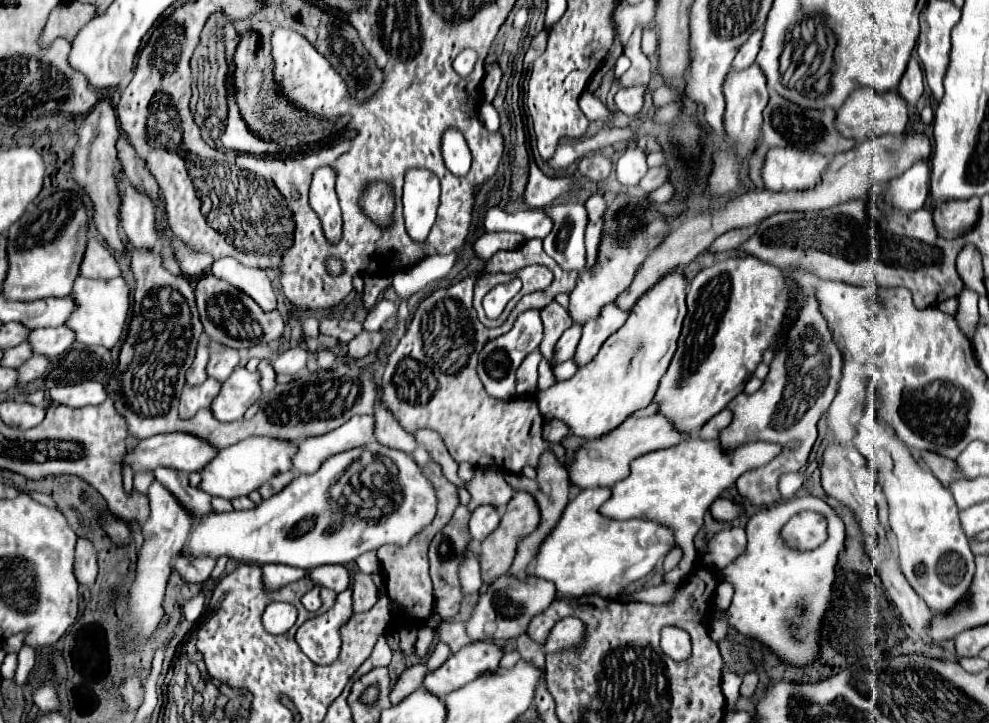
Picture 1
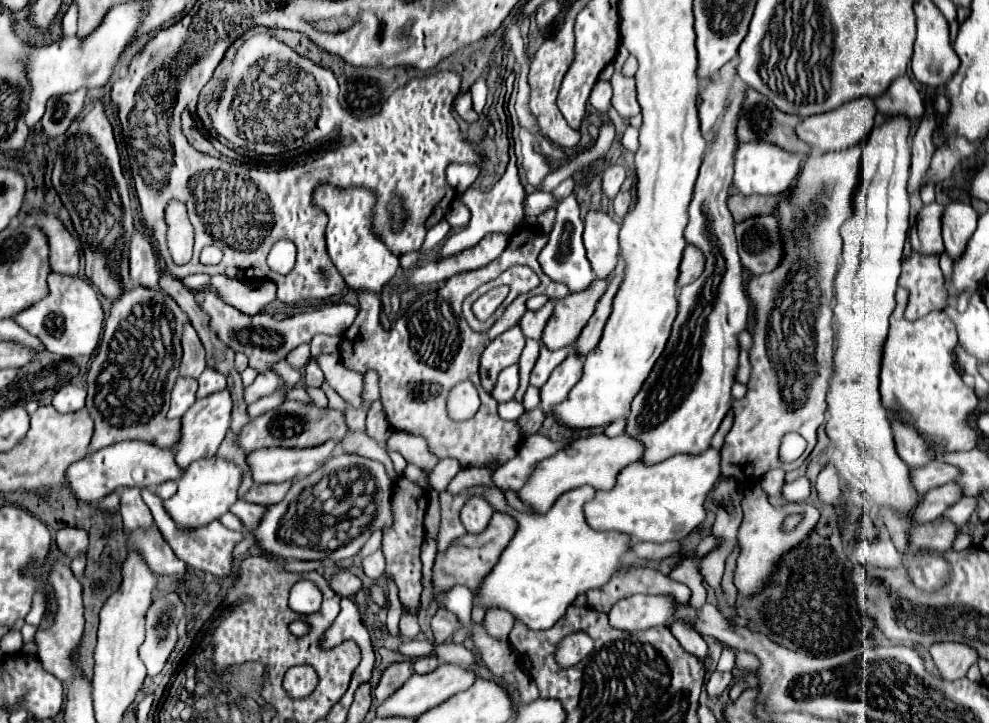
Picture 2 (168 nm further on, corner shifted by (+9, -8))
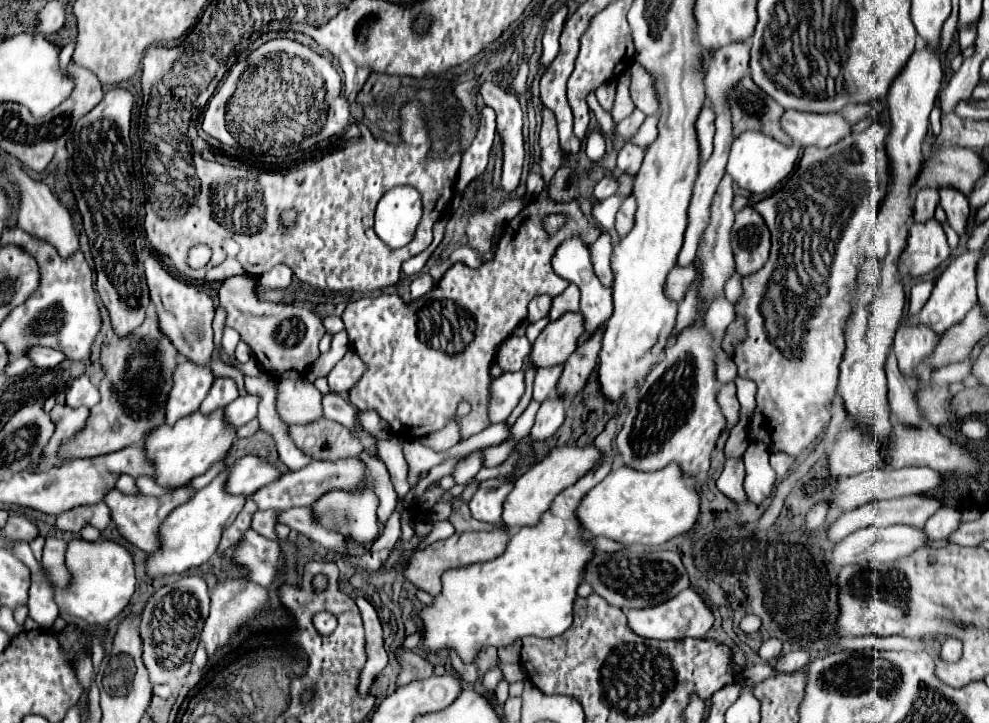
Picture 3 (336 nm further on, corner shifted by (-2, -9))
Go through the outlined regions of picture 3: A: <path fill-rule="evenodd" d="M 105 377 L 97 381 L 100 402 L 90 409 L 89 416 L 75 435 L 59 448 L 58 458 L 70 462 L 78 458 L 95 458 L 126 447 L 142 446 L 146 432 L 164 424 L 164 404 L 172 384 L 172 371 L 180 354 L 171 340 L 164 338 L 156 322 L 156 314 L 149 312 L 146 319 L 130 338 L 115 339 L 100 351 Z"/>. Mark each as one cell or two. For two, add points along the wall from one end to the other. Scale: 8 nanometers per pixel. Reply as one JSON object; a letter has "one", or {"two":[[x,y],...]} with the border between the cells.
{"A":"one"}

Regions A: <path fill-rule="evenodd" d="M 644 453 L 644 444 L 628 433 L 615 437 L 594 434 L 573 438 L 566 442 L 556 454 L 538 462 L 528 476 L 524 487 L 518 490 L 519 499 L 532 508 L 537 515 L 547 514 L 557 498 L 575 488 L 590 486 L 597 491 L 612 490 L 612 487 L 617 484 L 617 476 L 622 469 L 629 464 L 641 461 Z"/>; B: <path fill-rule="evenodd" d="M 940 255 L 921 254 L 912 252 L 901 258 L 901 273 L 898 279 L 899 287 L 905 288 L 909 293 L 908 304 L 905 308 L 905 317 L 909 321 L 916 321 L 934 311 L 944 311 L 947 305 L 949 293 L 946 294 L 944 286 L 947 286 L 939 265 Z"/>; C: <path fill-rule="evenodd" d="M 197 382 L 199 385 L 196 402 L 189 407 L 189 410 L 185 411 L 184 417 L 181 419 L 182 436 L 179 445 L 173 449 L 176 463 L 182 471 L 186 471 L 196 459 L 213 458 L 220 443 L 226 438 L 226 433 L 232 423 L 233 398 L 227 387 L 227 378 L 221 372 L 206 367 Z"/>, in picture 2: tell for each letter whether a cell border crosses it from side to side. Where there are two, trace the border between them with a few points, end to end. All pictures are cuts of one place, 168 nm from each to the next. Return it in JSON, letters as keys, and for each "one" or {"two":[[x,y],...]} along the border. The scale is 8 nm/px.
{"A":"one","B":"one","C":{"two":[[226,387],[211,393],[197,399]]}}

